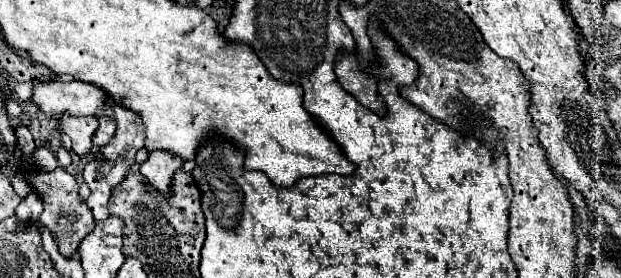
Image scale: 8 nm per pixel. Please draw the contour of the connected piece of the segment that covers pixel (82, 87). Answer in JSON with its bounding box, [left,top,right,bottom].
[33,81,107,123]

